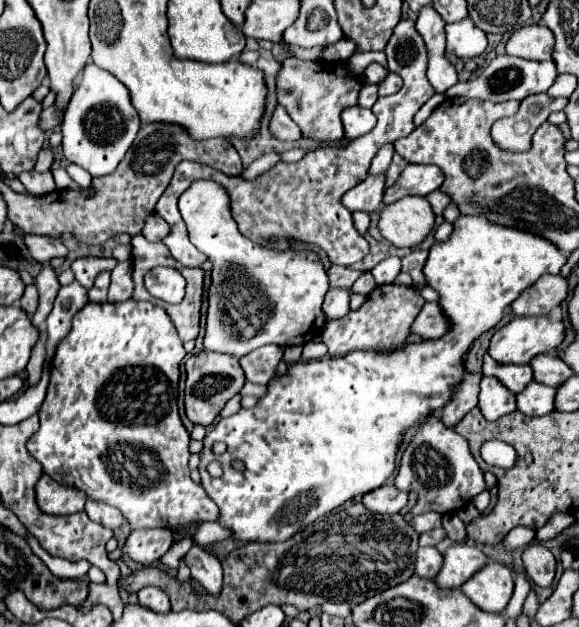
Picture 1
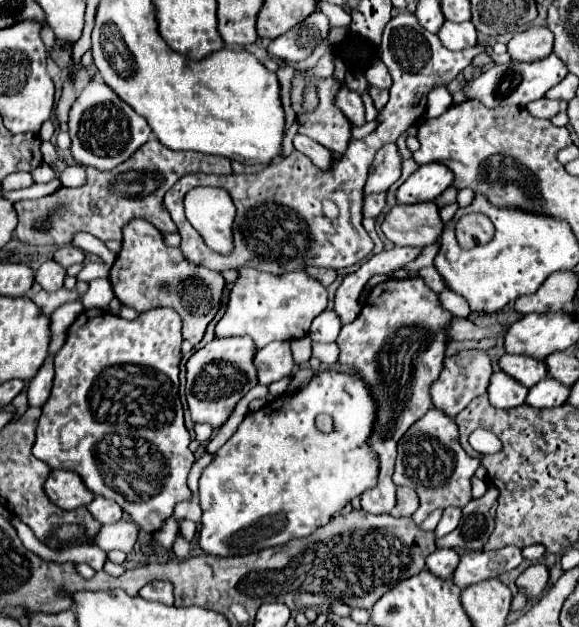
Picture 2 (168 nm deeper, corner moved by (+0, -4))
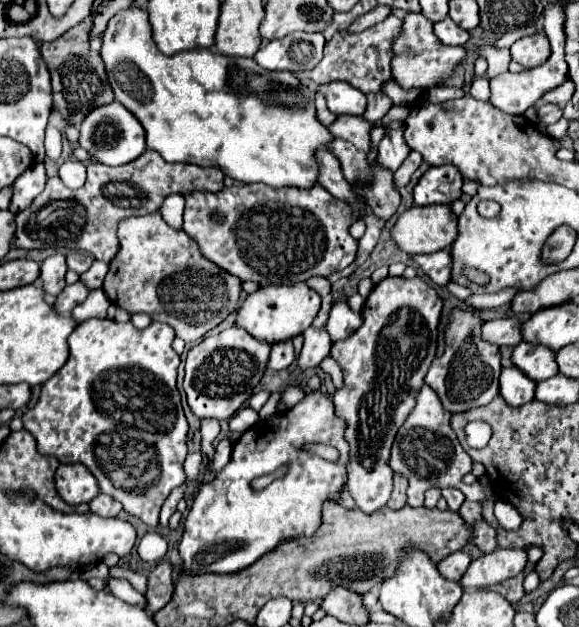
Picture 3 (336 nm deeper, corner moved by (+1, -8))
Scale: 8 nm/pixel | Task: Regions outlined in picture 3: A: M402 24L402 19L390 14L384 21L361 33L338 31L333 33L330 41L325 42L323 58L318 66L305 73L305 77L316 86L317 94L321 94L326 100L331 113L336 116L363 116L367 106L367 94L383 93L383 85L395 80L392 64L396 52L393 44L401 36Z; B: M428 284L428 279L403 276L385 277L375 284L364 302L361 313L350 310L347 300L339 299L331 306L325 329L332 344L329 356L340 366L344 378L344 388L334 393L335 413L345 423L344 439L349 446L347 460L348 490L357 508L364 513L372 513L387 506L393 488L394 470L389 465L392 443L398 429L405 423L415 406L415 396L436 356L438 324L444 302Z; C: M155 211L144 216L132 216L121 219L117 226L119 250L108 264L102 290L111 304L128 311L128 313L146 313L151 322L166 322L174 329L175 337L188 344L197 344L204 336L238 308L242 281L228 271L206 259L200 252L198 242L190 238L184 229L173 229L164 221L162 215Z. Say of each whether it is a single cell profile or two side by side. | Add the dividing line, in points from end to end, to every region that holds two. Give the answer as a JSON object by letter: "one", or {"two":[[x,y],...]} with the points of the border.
{"A":{"two":[[316,86],[331,80],[345,80],[366,94]]},"B":{"two":[[361,313],[361,323],[357,329],[348,337],[337,340],[333,344]]},"C":"one"}

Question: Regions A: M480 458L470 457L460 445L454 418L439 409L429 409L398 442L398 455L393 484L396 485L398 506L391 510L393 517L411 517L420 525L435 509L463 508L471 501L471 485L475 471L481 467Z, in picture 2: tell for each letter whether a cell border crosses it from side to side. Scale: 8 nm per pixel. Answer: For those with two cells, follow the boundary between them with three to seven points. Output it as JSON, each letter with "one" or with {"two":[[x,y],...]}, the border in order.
{"A":{"two":[[396,488],[402,485],[409,486],[417,496],[419,502],[411,517]]}}

